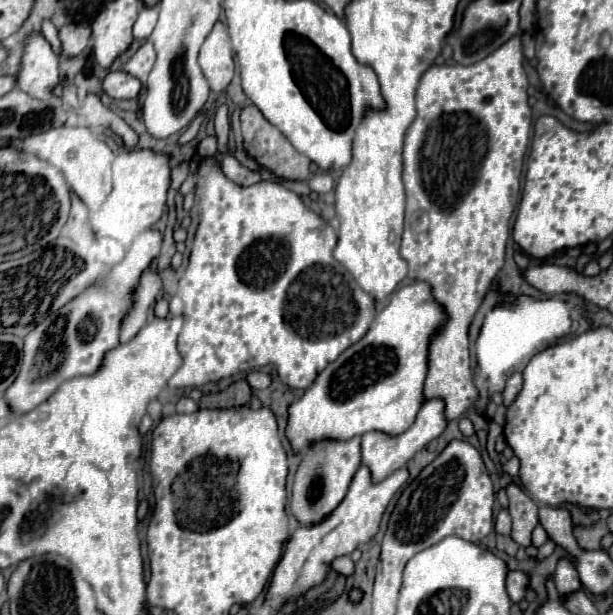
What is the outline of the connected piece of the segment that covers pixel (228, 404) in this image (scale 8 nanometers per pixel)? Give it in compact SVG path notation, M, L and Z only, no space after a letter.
M245 379L229 385L221 393L205 395L199 401L201 409L231 409L231 407L243 407L251 401L251 387L245 383Z

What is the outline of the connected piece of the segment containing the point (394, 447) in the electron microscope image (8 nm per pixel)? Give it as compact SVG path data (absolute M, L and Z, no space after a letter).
M431 399L431 401L425 401L417 413L417 419L415 423L401 435L397 437L391 437L391 435L385 435L385 433L379 433L379 431L371 431L371 433L365 433L363 435L363 441L361 441L361 465L369 467L371 471L371 479L373 483L379 483L383 481L385 477L389 477L393 471L401 469L407 465L407 461L417 453L421 451L431 439L439 437L445 429L445 417L443 417L443 401L441 399Z

